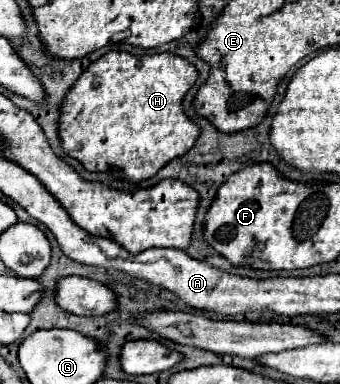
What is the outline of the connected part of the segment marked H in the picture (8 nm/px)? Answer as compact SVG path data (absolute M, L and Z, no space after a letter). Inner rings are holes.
M109 51L97 61L93 61L81 79L73 83L69 93L61 103L59 113L59 139L61 149L77 159L87 171L107 171L111 167L125 173L131 183L141 183L151 179L161 167L171 159L185 155L197 141L199 127L187 119L181 107L181 99L197 81L197 69L171 53L155 53L135 57L125 51Z

